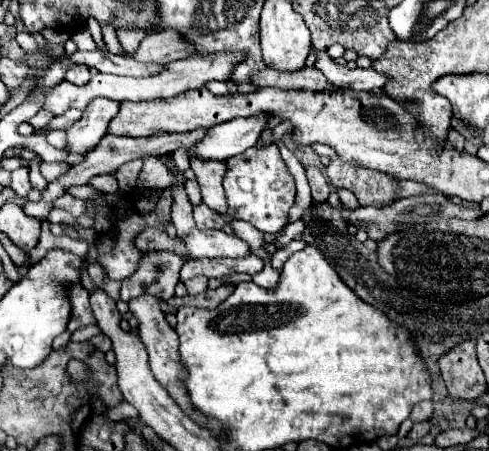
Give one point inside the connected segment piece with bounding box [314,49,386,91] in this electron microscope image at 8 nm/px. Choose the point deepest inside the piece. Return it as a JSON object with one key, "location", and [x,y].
{"location":[340,76]}

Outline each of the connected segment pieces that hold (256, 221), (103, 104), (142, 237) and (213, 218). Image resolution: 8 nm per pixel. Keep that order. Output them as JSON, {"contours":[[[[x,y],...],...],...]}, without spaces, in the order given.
{"contours":[[[[268,145],[264,149],[250,147],[246,153],[236,155],[226,161],[228,171],[224,175],[224,191],[228,197],[228,219],[244,219],[258,227],[262,233],[278,233],[284,229],[288,219],[288,209],[294,203],[294,179],[288,173],[278,145]]],[[[98,97],[96,101],[90,101],[90,105],[84,109],[84,115],[80,121],[76,121],[68,131],[66,131],[66,153],[74,155],[86,155],[92,151],[100,139],[106,135],[110,121],[118,113],[120,103],[108,101]]],[[[146,228],[136,236],[135,246],[141,251],[169,250],[182,256],[187,253],[187,249],[180,239],[170,238],[165,231],[152,228]]],[[[204,203],[194,205],[194,221],[198,229],[222,229],[224,217],[208,209]]]]}

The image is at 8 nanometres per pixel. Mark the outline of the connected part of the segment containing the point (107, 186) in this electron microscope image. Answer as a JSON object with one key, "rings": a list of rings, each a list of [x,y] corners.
{"rings":[[[114,175],[94,177],[90,185],[94,185],[96,189],[100,189],[100,191],[104,191],[104,193],[114,193],[114,191],[118,191],[118,181],[116,181]]]}

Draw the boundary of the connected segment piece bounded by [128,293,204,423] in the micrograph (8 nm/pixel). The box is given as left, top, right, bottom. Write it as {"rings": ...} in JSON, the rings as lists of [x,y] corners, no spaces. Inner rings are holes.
{"rings":[[[140,295],[128,301],[128,307],[132,311],[132,315],[138,319],[138,337],[144,343],[148,357],[150,357],[150,369],[154,373],[154,377],[168,389],[170,397],[174,397],[174,401],[184,407],[184,413],[188,413],[196,423],[204,421],[204,417],[196,417],[196,413],[192,413],[192,405],[188,405],[188,395],[184,393],[184,387],[180,385],[180,377],[184,377],[184,367],[178,361],[178,337],[176,331],[166,323],[164,319],[164,311],[160,307],[162,299],[154,297],[154,295]]]}

